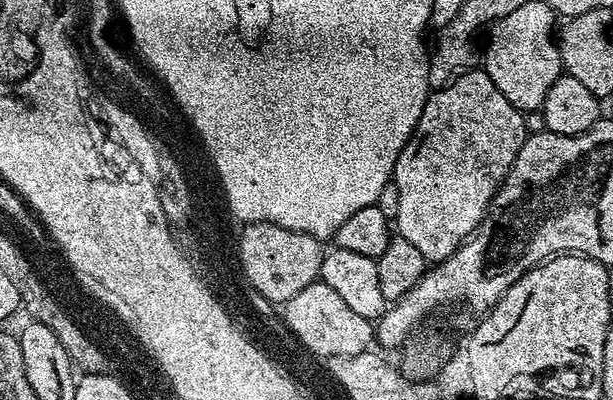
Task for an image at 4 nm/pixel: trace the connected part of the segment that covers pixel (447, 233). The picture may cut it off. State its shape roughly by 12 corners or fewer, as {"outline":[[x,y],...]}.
{"outline":[[482,68],[426,99],[397,237],[448,260],[526,143]]}

